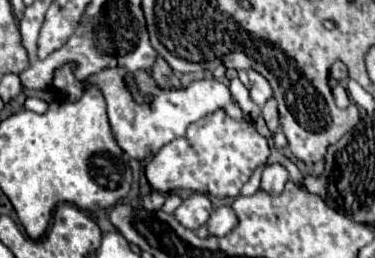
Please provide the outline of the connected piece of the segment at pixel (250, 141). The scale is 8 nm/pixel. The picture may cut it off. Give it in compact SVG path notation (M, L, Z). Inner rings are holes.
M216 110L214 114L190 124L182 138L166 144L146 164L146 178L152 190L162 194L192 190L216 198L234 198L244 184L244 172L254 172L258 166L266 164L268 154L268 142L256 132L252 122L238 122L224 110Z

